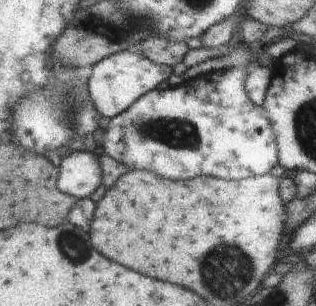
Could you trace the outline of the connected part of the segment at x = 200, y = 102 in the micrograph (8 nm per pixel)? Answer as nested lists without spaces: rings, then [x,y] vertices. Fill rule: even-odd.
[[[245,66],[222,69],[166,90],[154,89],[138,98],[123,114],[112,117],[104,131],[102,147],[107,156],[128,170],[152,170],[170,180],[188,180],[194,176],[214,176],[224,180],[242,180],[270,172],[276,162],[276,135],[268,122],[266,109],[258,108],[245,93]]]

